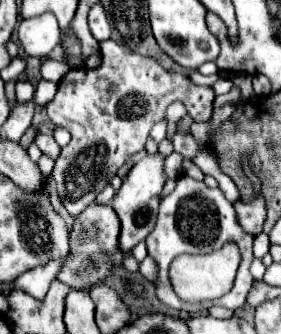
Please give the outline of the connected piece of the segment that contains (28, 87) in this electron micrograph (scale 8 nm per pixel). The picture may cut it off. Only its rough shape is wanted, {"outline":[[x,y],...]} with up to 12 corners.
{"outline":[[16,82],[16,98],[26,104],[34,98],[32,82]]}

